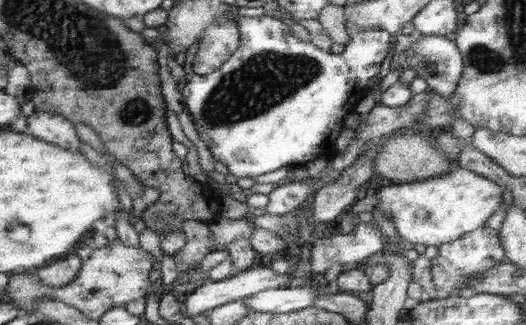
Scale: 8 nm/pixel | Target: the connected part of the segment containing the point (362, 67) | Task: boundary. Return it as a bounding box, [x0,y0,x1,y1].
[182,16,394,177]

